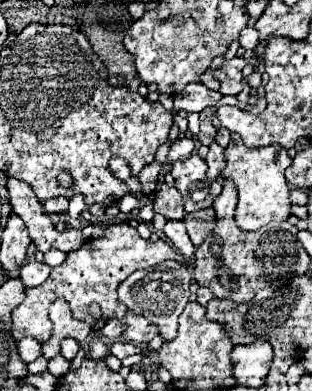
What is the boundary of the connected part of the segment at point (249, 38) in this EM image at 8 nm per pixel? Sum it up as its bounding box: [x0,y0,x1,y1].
[239,28,259,50]

